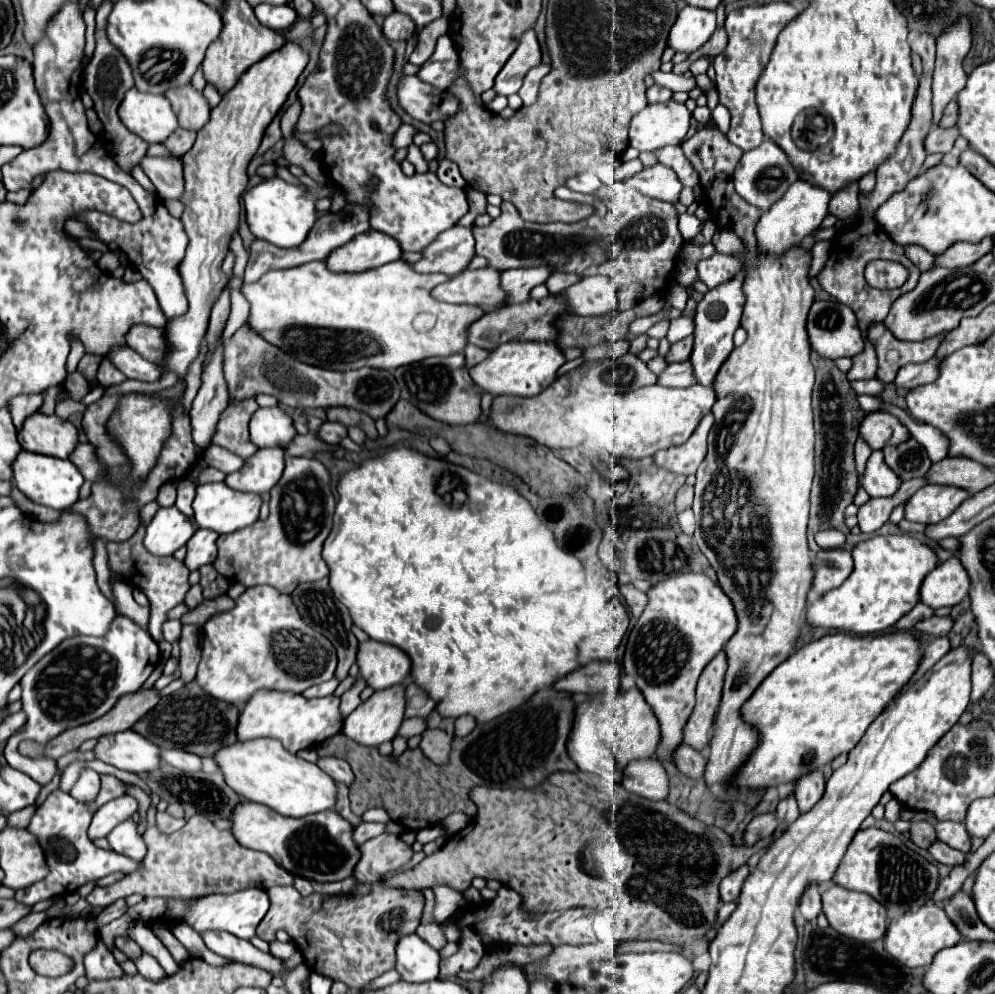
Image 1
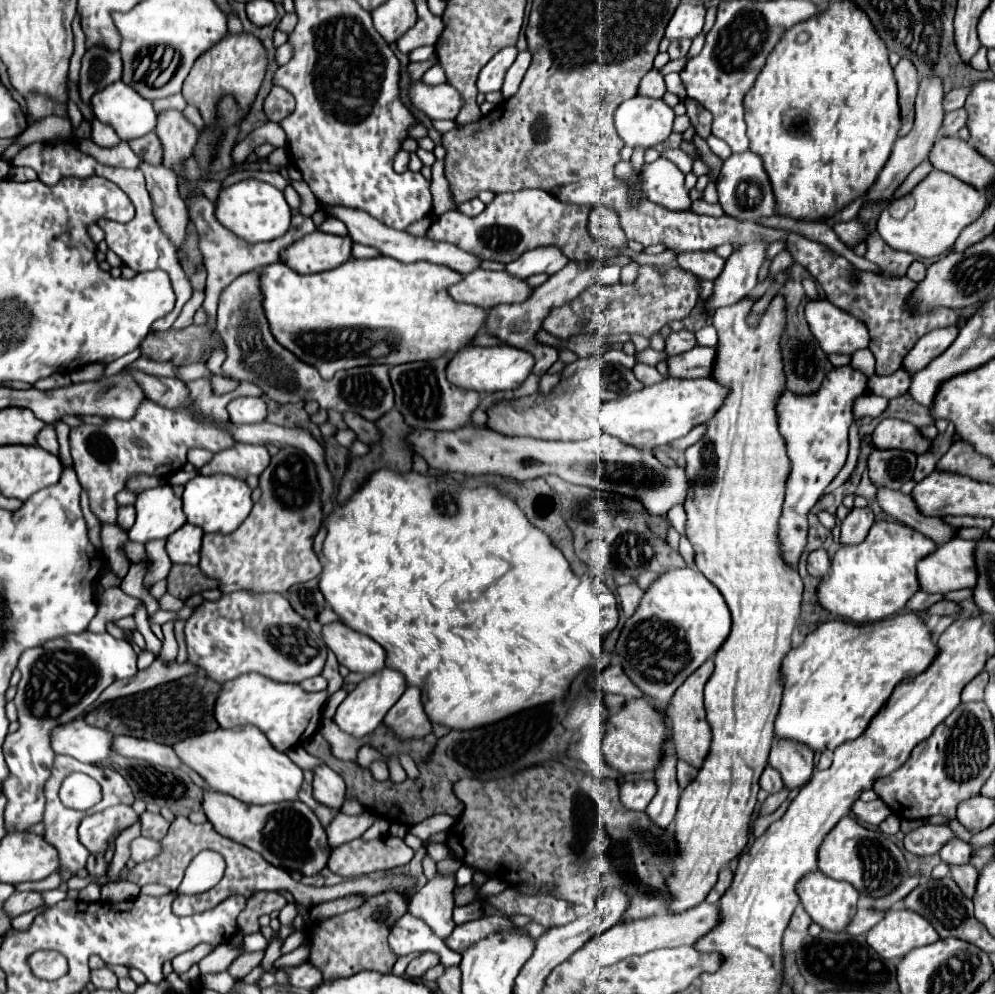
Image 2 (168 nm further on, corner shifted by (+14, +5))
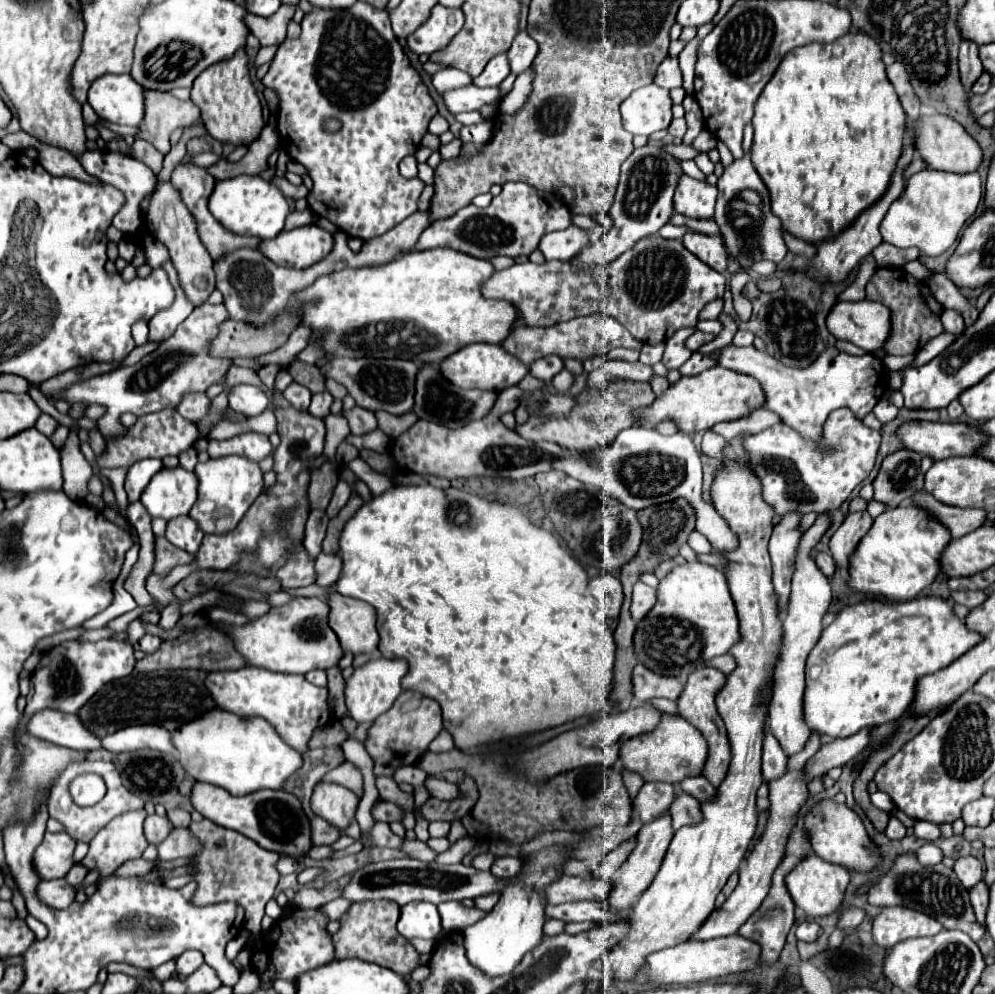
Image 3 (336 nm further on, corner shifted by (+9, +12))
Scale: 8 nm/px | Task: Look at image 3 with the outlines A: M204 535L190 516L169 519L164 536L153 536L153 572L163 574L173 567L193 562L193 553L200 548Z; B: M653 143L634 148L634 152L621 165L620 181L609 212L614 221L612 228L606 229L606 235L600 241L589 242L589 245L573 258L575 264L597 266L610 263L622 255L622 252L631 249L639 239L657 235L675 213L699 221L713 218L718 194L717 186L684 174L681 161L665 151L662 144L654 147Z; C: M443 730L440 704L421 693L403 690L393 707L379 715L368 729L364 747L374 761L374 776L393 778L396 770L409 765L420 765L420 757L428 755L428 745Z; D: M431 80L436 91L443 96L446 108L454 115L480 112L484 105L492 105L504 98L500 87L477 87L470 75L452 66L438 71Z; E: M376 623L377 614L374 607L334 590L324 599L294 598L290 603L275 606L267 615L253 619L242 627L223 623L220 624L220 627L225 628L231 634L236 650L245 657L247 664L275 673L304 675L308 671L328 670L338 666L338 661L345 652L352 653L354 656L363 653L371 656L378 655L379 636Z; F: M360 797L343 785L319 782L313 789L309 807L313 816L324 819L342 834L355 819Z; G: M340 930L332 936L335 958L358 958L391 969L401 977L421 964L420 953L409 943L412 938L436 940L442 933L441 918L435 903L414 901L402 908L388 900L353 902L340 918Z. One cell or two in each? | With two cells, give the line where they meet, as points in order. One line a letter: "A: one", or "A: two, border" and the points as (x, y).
A: two, border (165, 536), (167, 540), (192, 554)
B: two, border (683, 173), (677, 182), (672, 197), (673, 209), (676, 212)
C: one
D: two, border (472, 84), (448, 90), (443, 95)
E: two, border (324, 599), (328, 605), (329, 626), (337, 637), (339, 645), (345, 651)
F: one
G: two, border (400, 908), (396, 929), (407, 940)

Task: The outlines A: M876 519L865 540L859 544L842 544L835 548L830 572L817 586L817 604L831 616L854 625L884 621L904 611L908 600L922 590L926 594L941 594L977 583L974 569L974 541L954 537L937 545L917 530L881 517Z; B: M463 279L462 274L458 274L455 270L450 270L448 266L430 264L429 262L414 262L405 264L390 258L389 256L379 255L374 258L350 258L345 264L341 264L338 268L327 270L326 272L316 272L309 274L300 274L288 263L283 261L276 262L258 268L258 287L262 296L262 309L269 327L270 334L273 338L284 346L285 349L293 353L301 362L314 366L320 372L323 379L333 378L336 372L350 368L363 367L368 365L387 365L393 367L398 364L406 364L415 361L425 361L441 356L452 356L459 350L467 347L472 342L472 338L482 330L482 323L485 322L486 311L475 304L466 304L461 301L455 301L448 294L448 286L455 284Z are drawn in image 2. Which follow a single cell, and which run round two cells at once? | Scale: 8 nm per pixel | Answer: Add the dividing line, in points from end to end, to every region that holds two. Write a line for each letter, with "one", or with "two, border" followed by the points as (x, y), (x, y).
A: two, border (938, 545), (916, 564), (916, 580), (920, 589)
B: one

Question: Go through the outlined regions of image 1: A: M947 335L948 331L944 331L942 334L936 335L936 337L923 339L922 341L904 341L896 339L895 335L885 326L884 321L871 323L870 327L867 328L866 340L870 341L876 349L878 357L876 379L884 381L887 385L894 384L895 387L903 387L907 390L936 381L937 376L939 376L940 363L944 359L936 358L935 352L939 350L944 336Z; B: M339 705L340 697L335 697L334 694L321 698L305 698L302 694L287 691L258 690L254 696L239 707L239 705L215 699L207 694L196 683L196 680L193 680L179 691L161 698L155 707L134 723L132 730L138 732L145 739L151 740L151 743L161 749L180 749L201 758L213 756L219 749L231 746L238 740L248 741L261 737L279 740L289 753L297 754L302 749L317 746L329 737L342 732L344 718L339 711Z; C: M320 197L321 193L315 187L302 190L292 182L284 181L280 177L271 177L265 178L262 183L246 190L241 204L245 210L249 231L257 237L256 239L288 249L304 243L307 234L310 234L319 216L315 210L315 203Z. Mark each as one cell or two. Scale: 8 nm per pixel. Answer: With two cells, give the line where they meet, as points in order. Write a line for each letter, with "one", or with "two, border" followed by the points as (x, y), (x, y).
A: two, border (934, 356), (922, 362), (909, 362), (904, 365), (896, 373), (894, 383)
B: two, border (241, 707), (235, 729), (238, 739)
C: one

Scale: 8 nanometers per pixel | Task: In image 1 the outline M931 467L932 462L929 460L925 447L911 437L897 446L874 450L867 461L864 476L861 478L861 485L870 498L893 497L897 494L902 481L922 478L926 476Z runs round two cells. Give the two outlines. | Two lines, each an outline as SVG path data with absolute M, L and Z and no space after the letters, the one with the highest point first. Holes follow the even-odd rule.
M913 437L897 446L884 447L882 451L884 463L902 481L922 478L932 467L925 447L917 443Z
M874 450L869 456L864 476L861 478L861 485L870 498L893 497L901 483L902 479L884 463L883 451Z

